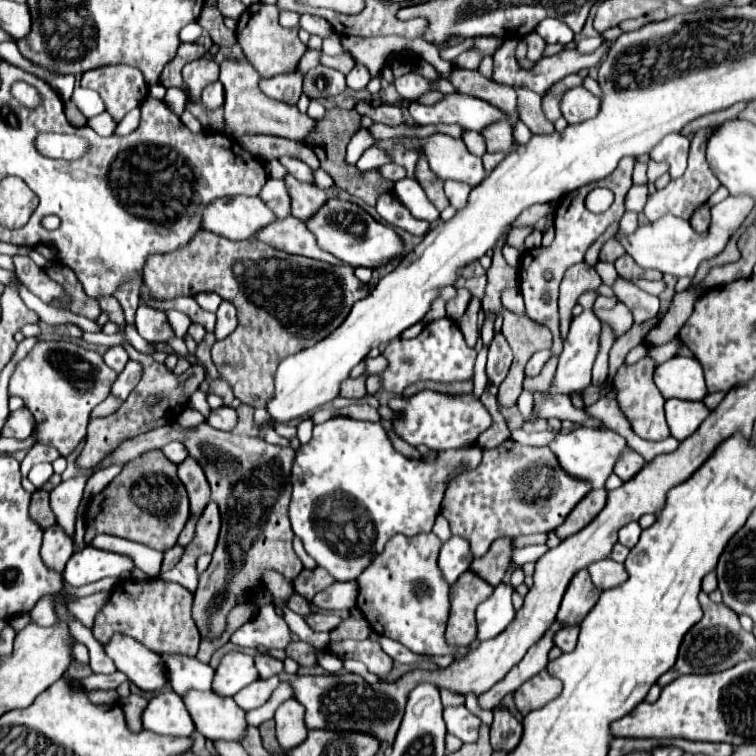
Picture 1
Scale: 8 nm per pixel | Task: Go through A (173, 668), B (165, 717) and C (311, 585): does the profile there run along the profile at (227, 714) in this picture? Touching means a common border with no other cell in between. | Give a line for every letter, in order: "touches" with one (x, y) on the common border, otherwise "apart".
A: touches (197, 690)
B: touches (189, 714)
C: apart

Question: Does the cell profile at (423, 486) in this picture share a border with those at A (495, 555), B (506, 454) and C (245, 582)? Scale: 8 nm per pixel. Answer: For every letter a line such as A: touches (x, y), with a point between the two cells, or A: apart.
A: apart
B: touches (442, 498)
C: touches (291, 494)

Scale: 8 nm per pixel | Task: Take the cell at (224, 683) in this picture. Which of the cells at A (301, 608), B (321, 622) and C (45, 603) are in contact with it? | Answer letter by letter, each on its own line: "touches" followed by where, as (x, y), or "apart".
A: apart
B: apart
C: apart

